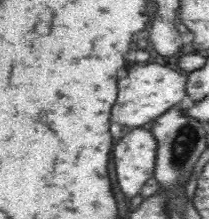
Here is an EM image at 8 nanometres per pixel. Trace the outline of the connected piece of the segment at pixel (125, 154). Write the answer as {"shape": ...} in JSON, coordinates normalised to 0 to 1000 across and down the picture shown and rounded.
{"shape":[[[636,589],[550,653],[550,808],[598,900],[646,900],[708,817],[737,804],[751,644],[713,594]]]}

